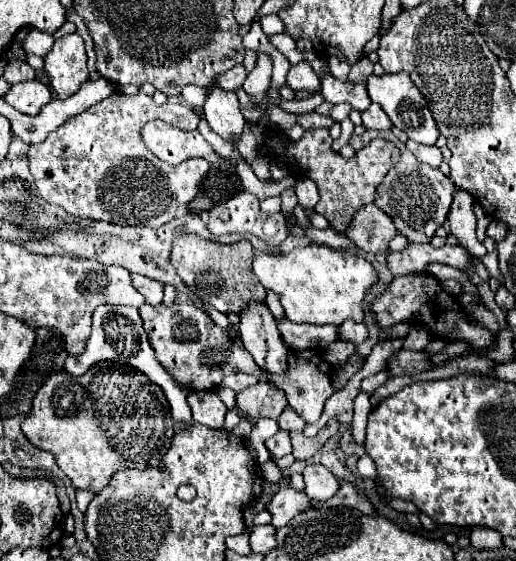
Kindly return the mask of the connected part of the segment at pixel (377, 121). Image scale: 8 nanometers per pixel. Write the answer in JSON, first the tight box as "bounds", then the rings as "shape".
{"bounds":[361,105,391,131],"shape":[[[371,105],[367,111],[361,113],[363,117],[363,127],[365,129],[377,129],[377,131],[385,131],[391,129],[391,119],[383,113],[383,109],[379,105]]]}

